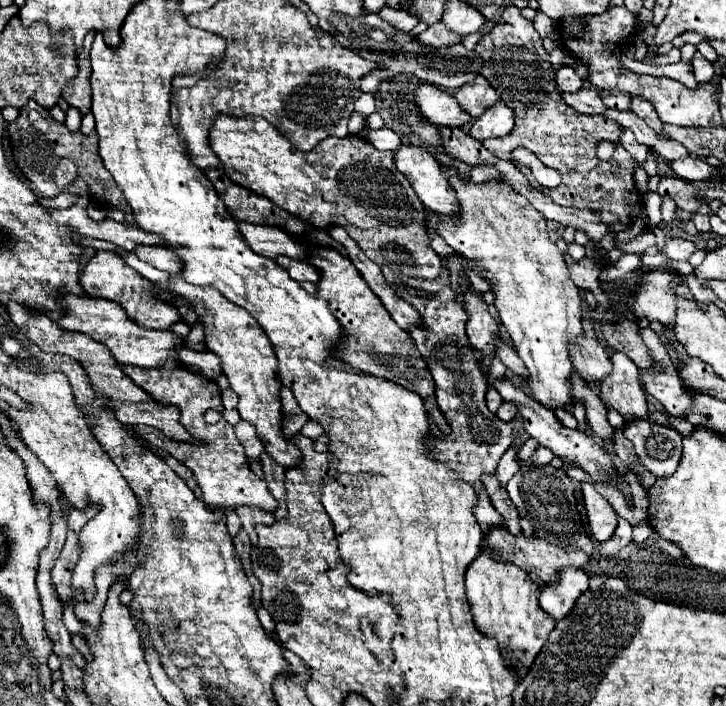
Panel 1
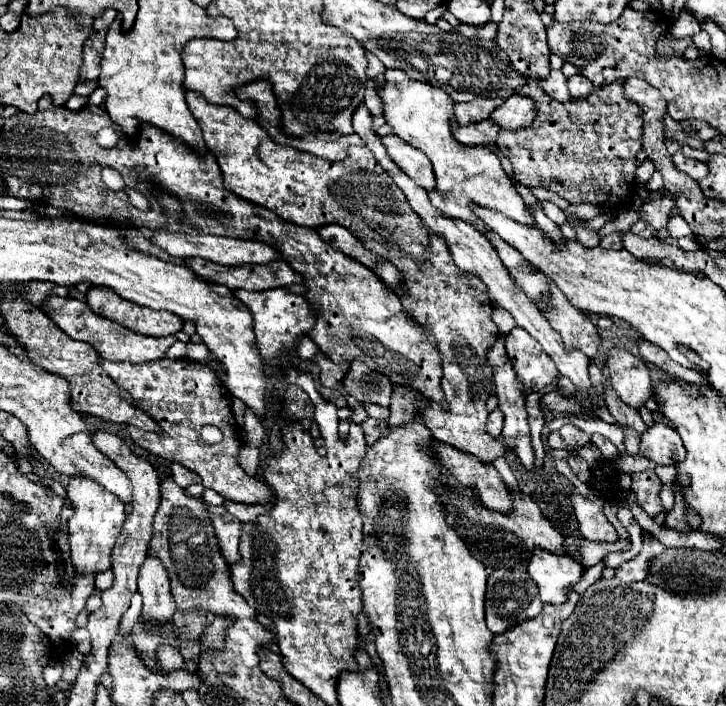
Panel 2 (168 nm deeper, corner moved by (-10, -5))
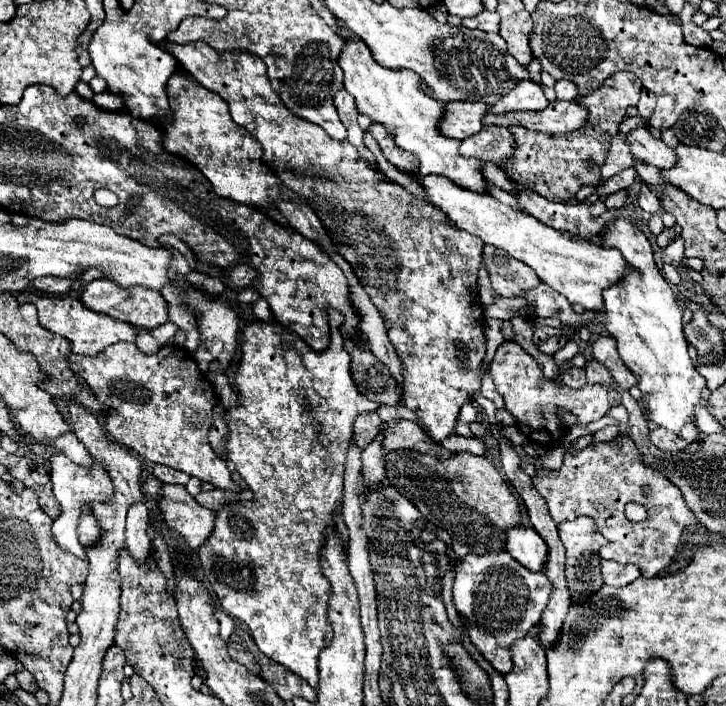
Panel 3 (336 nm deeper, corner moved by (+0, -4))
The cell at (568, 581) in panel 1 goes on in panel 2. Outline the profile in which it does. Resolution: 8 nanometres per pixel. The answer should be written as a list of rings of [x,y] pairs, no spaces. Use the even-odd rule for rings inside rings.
[[[536,549],[530,559],[528,575],[540,589],[540,599],[550,605],[562,605],[568,601],[572,585],[576,585],[584,569],[570,555],[554,555],[544,549]]]

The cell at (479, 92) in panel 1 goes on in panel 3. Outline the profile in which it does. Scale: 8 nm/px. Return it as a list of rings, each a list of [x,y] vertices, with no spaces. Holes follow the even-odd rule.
[[[448,102],[444,120],[438,124],[446,138],[464,140],[482,130],[482,116],[486,114],[486,104],[482,102]]]

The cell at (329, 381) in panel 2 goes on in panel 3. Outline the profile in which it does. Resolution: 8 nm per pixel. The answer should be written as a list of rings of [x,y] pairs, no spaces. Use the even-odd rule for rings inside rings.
[[[328,308],[328,316],[330,344],[324,352],[314,352],[276,322],[258,320],[242,330],[242,358],[234,376],[238,406],[228,410],[230,422],[224,450],[254,498],[236,500],[218,510],[210,540],[196,550],[202,572],[212,584],[222,610],[250,628],[262,654],[304,678],[312,688],[318,686],[318,654],[332,640],[326,610],[332,588],[320,570],[322,536],[324,528],[334,526],[334,510],[342,504],[344,458],[352,438],[352,424],[358,414],[380,406],[366,400],[352,380],[350,354],[344,350],[340,334],[344,316],[334,308]]]

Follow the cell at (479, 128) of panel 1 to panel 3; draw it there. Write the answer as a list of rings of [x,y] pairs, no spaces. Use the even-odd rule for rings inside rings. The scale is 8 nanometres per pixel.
[[[520,80],[504,98],[500,98],[490,110],[494,114],[506,114],[514,110],[542,110],[548,106],[548,100],[542,92],[542,86],[532,80]]]

